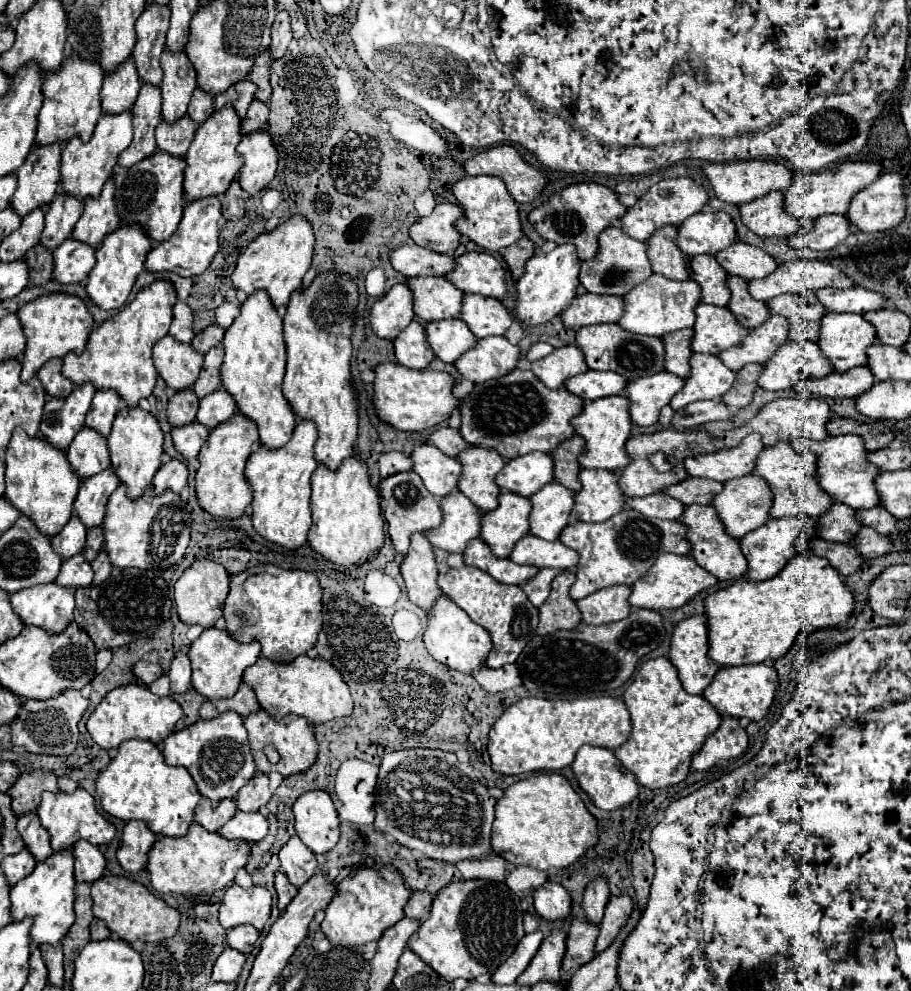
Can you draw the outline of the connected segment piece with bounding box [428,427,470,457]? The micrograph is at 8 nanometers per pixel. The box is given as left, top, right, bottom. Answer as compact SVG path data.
M444 427L444 429L436 429L430 437L428 437L428 443L436 445L440 451L444 451L448 457L456 457L462 449L470 447L466 445L466 441L462 439L462 435L456 431L456 429L450 429L450 427Z

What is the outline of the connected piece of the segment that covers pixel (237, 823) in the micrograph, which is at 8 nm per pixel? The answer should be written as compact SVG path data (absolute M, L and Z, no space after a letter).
M236 811L236 815L218 833L226 839L242 839L252 845L266 837L268 819L260 811L256 811L256 813Z

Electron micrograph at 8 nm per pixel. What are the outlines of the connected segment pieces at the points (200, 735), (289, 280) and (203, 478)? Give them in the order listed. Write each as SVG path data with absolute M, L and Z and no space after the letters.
M226 711L210 721L196 721L188 729L174 731L164 739L162 749L166 765L182 765L192 775L202 797L210 799L212 807L216 807L222 799L234 799L242 785L250 781L256 773L254 759L248 749L248 735L242 727L242 717L234 711Z
M296 215L282 225L278 225L270 233L258 235L238 257L236 269L232 273L232 287L236 291L244 291L246 295L252 295L258 289L266 289L270 301L274 307L286 307L292 293L300 289L304 273L310 269L314 251L314 237L310 223Z
M236 413L230 421L218 425L210 431L202 451L198 455L200 467L196 471L196 499L198 505L216 521L238 519L246 513L246 507L252 503L252 489L244 479L244 467L250 457L252 445L258 441L258 429L250 419Z

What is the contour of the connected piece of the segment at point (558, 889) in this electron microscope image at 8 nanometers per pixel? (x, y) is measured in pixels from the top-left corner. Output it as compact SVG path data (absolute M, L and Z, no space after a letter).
M548 879L538 889L534 889L534 907L538 915L544 917L546 921L564 919L570 913L570 905L572 905L572 899L568 891L556 881Z

